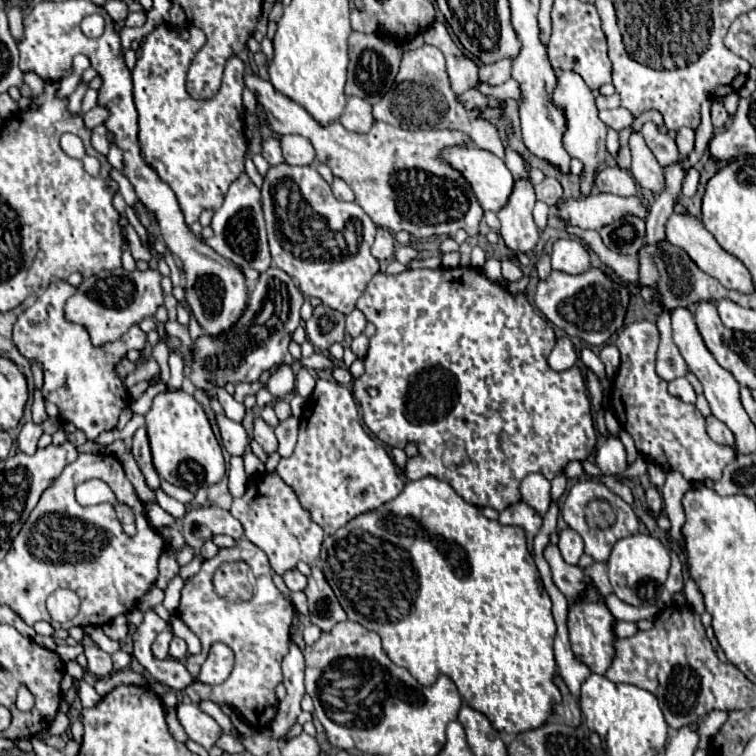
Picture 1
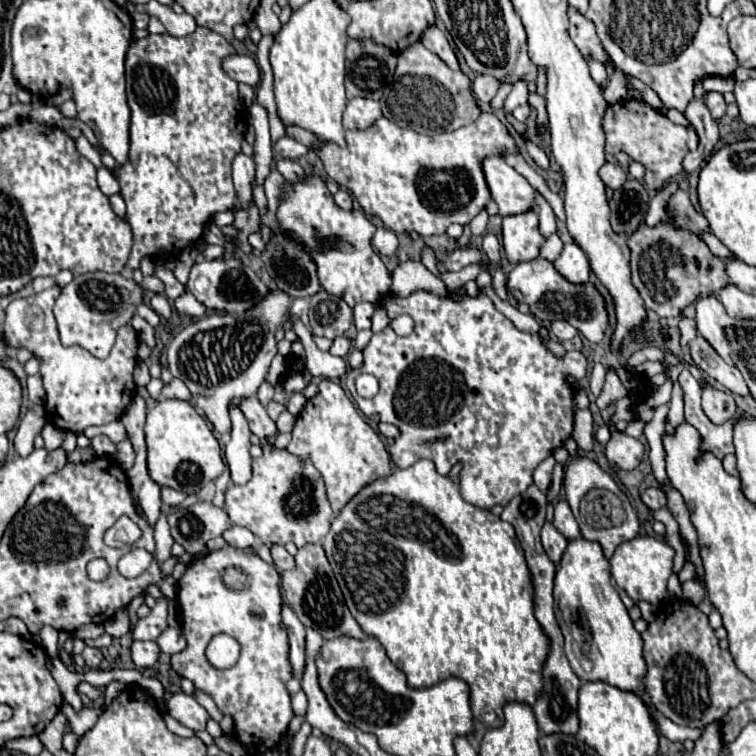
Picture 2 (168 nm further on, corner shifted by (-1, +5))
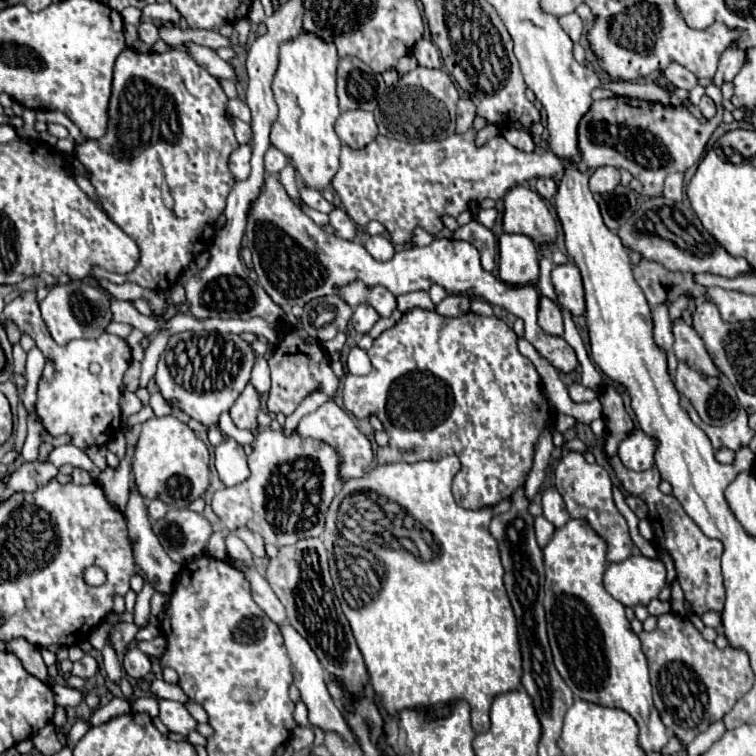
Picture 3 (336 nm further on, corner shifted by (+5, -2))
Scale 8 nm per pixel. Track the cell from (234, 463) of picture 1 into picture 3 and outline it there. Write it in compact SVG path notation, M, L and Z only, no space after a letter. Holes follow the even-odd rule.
M226 439L214 449L216 455L216 471L220 475L220 481L228 487L238 485L248 479L250 471L246 465L246 453L242 445L238 445L234 439Z

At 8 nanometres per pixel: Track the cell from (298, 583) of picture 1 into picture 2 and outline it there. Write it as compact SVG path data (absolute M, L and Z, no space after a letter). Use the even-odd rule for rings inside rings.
M272 546L272 558L274 558L274 566L278 570L294 568L294 556L290 556L284 546Z

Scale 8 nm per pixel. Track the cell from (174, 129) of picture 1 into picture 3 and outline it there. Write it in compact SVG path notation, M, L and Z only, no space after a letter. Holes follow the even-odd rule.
M124 49L118 55L106 133L100 139L86 139L76 145L74 155L84 165L86 173L90 173L90 183L94 185L106 215L138 243L140 263L126 275L100 275L100 267L92 267L94 277L120 285L130 281L152 291L168 291L180 281L194 255L210 247L214 235L212 223L216 223L224 211L226 197L236 183L228 169L228 157L238 147L238 141L234 137L230 117L226 115L226 101L228 97L224 95L218 79L204 67L196 65L196 61L184 51L138 53L134 49ZM160 163L164 171L160 171ZM169 194L174 199L172 209L164 203ZM194 213L200 213L200 219L194 219Z

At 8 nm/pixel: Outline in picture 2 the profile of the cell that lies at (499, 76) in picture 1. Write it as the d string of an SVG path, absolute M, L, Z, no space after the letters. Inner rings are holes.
M476 74L474 84L472 84L476 100L484 104L488 104L496 96L498 86L500 86L500 80L494 80L494 76L482 76L482 74Z

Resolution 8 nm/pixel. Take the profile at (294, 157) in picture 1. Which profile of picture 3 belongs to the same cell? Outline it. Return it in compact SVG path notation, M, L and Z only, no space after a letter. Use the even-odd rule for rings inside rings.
M270 147L264 155L264 163L266 163L266 171L272 173L272 175L278 175L286 165L288 165L288 159L282 151L278 151L276 147Z

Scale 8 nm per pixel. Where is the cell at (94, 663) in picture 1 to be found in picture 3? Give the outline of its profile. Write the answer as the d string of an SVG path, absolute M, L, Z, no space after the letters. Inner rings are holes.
M84 655L80 661L74 663L72 667L72 675L76 677L82 677L82 679L90 679L94 673L98 671L98 663L92 655Z

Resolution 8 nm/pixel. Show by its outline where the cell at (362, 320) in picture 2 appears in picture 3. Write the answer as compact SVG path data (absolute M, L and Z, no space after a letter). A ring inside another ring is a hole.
M366 303L358 305L354 309L354 315L352 315L352 323L354 323L354 329L358 333L368 333L378 319L380 319L380 315L376 313L376 309L372 305L366 305Z

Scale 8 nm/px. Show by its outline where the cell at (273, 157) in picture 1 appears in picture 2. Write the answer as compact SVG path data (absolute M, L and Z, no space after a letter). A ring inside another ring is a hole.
M280 158L280 160L276 162L276 170L278 170L286 180L304 180L304 176L306 176L304 168L302 168L298 162L286 160L286 158Z

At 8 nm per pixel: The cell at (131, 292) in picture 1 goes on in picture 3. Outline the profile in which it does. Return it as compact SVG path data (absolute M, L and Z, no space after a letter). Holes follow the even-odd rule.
M68 283L68 285L54 285L50 287L46 299L40 303L40 313L52 339L58 345L66 345L72 339L96 339L104 333L106 325L112 321L110 311L110 295L96 285L90 283Z

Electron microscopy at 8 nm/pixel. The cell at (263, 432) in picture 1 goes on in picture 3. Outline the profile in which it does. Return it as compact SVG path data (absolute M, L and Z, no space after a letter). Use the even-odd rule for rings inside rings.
M252 383L240 393L236 403L230 409L230 417L240 429L250 429L256 433L256 413L260 411L260 395Z

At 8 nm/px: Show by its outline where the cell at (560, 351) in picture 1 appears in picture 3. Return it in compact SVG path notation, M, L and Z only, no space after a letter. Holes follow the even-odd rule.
M540 295L540 305L538 305L538 325L550 333L550 335L564 335L564 325L562 325L562 311L558 309L558 305Z

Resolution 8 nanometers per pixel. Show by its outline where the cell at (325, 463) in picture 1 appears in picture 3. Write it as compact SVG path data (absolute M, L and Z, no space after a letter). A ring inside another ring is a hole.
M328 401L320 409L316 409L314 413L306 415L298 425L298 433L302 437L320 439L320 441L330 443L332 447L338 449L338 453L342 455L342 467L340 467L340 477L342 479L346 479L346 477L362 477L372 467L374 453L372 453L370 441L358 431L358 427L354 425L354 419L342 407L338 407L334 401Z

